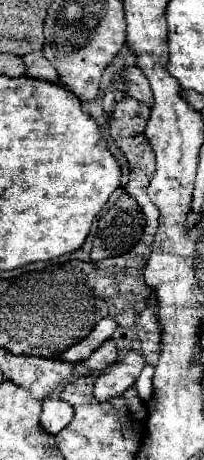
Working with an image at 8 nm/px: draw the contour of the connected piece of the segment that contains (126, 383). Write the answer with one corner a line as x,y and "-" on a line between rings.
129,351
121,361
105,369
109,373
103,373
97,377
97,383
93,387
95,399
107,401
115,395
121,395
125,389
129,389
137,381
143,365
145,365
145,357
139,351

